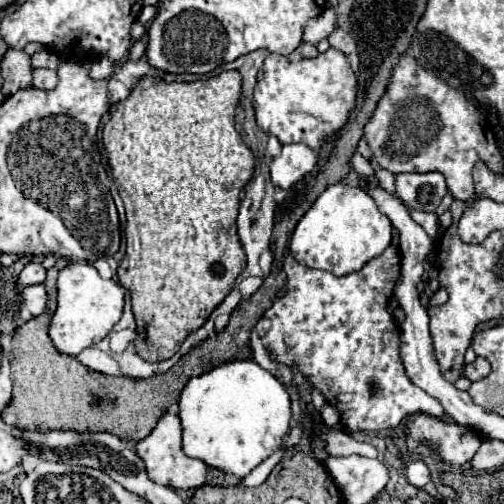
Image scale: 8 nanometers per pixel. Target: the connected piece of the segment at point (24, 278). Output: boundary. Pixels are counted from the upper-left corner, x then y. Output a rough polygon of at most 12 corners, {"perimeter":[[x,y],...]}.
{"perimeter":[[30,262],[20,272],[22,286],[44,282],[46,268],[40,262]]}

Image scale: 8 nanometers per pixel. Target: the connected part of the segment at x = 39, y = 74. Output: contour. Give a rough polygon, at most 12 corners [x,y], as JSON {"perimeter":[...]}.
{"perimeter":[[34,68],[34,86],[52,90],[58,84],[56,72]]}

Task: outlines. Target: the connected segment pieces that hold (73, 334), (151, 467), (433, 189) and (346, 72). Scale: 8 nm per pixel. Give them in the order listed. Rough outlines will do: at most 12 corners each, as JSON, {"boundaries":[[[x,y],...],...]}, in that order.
{"boundaries":[[[86,262],[58,274],[54,346],[70,356],[120,320],[124,290]],[[166,412],[136,444],[150,480],[174,490],[206,482],[182,452],[182,424]],[[438,172],[396,176],[396,196],[434,212],[446,192]],[[340,50],[270,54],[258,126],[312,150],[354,110]]]}

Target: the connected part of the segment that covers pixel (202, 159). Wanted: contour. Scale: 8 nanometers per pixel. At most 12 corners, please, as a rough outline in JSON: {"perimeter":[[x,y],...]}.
{"perimeter":[[144,76],[104,126],[146,362],[246,268],[242,76]]}

